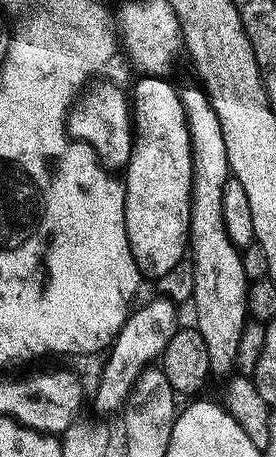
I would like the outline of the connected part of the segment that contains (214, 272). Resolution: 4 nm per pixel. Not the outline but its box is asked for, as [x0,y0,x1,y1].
[182,86,249,376]

